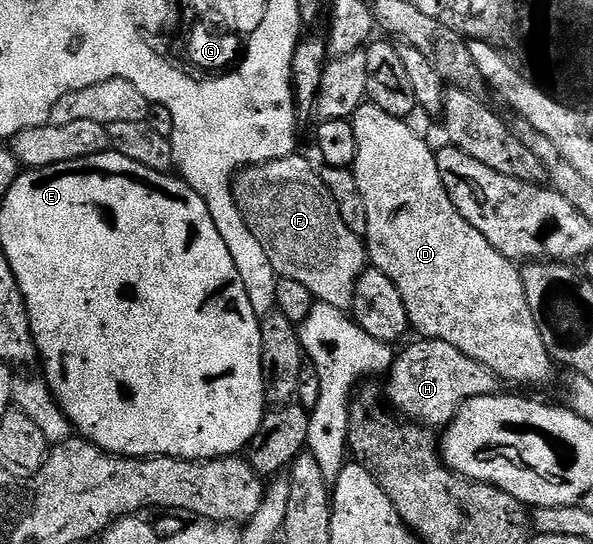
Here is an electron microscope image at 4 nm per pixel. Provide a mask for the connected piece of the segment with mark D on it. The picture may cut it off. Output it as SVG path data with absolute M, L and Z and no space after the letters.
M371 102L361 104L360 109L350 117L350 121L357 143L356 160L350 167L350 171L356 175L358 190L362 194L362 202L366 206L366 222L368 223L366 251L368 258L371 267L386 274L386 278L390 278L390 282L394 282L398 294L402 294L402 302L406 306L409 325L415 331L417 328L421 337L448 342L450 346L454 346L454 349L460 350L462 354L466 354L474 362L481 363L482 366L488 368L501 381L509 380L512 384L546 383L552 376L554 361L542 342L542 334L538 330L538 326L534 322L534 314L526 302L526 290L524 289L521 269L513 261L507 260L497 248L490 246L490 242L486 242L486 238L482 238L482 234L478 230L474 230L474 226L470 226L470 222L466 222L466 218L462 218L462 214L458 214L454 202L450 202L450 198L446 194L446 186L442 186L442 178L438 174L438 166L436 165L436 152L434 148L431 148L432 144L427 140L418 138L401 117L386 114L386 110L382 110Z

